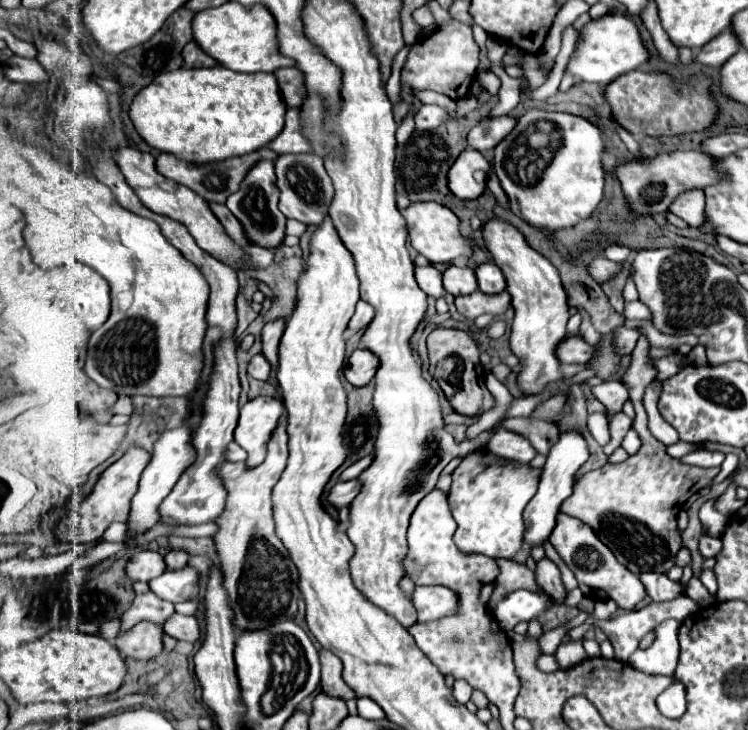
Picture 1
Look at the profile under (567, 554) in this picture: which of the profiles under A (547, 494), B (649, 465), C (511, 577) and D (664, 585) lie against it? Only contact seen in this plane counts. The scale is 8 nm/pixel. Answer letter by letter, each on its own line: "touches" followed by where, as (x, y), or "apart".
A: touches (553, 527)
B: touches (600, 541)
C: apart
D: touches (642, 584)

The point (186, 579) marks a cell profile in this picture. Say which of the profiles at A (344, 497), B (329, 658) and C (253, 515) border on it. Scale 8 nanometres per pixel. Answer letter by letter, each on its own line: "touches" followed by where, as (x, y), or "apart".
A: apart
B: apart
C: apart

